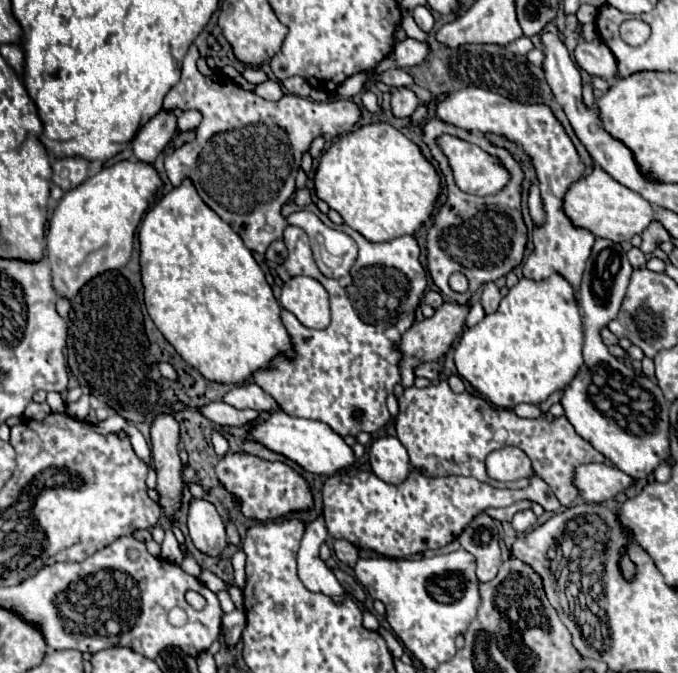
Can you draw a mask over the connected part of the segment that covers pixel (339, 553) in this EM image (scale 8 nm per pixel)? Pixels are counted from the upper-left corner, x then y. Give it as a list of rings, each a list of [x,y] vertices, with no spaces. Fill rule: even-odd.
[[[346,540],[334,542],[334,554],[342,564],[348,564],[348,566],[354,566],[358,560],[358,548]]]

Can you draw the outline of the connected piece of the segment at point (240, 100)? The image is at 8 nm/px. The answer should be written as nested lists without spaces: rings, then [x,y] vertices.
[[[192,44],[182,66],[180,82],[166,94],[164,110],[200,110],[202,124],[196,128],[194,144],[184,144],[170,156],[166,156],[166,174],[172,186],[178,186],[182,178],[190,178],[202,196],[202,200],[224,220],[228,222],[234,232],[244,240],[246,248],[258,254],[264,254],[270,242],[282,236],[282,230],[288,226],[286,218],[280,214],[280,208],[294,196],[296,192],[296,172],[300,168],[302,152],[306,152],[316,136],[324,136],[332,132],[332,136],[342,136],[352,130],[352,126],[360,118],[360,108],[350,100],[328,100],[328,102],[314,102],[308,98],[300,98],[294,94],[284,94],[278,102],[268,102],[254,92],[246,92],[236,86],[232,80],[212,74],[202,76],[196,68],[198,48]]]

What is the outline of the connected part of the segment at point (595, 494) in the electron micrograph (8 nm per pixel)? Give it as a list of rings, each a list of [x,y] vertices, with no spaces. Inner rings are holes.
[[[582,464],[576,466],[574,486],[580,492],[580,498],[588,504],[600,504],[614,498],[618,492],[634,484],[634,478],[622,470],[606,464]]]

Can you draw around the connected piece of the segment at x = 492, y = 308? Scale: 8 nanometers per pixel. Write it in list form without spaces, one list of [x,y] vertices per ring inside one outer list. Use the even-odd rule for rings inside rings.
[[[488,282],[488,284],[484,286],[482,298],[480,298],[480,302],[482,302],[482,306],[484,306],[486,314],[492,314],[492,312],[496,312],[496,310],[498,310],[498,304],[500,304],[500,300],[502,300],[502,296],[500,296],[500,292],[498,292],[498,286],[496,286],[494,282]]]

